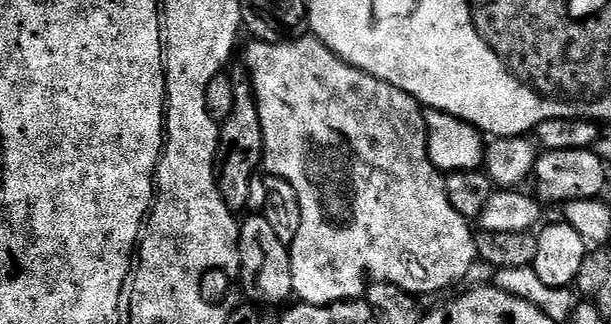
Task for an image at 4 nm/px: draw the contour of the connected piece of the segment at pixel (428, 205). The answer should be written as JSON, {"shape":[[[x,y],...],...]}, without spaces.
{"shape":[[[300,38],[297,40],[286,40],[280,44],[270,44],[264,40],[252,39],[251,45],[247,48],[243,60],[247,63],[247,72],[249,83],[253,91],[255,91],[255,101],[257,102],[257,114],[261,118],[261,134],[263,135],[263,162],[262,171],[267,176],[276,176],[277,178],[285,178],[285,182],[289,182],[289,186],[293,186],[293,190],[297,190],[297,202],[301,202],[301,230],[297,230],[297,238],[293,238],[293,242],[289,245],[291,249],[291,265],[293,266],[293,293],[304,304],[341,304],[344,300],[358,300],[366,293],[367,285],[372,284],[392,284],[398,288],[404,288],[406,292],[412,294],[420,294],[419,292],[439,292],[442,288],[447,288],[450,284],[455,284],[458,280],[463,280],[467,276],[467,271],[474,264],[477,264],[475,255],[475,238],[476,233],[471,232],[472,225],[461,214],[457,214],[457,210],[453,210],[453,202],[449,202],[449,198],[445,194],[445,179],[441,175],[438,168],[433,166],[433,162],[427,153],[427,127],[423,121],[424,109],[418,100],[414,100],[409,94],[405,94],[397,86],[393,86],[384,80],[373,78],[369,74],[365,74],[361,70],[357,70],[351,64],[347,64],[336,56],[334,52],[330,52],[325,45],[314,38]]]}

